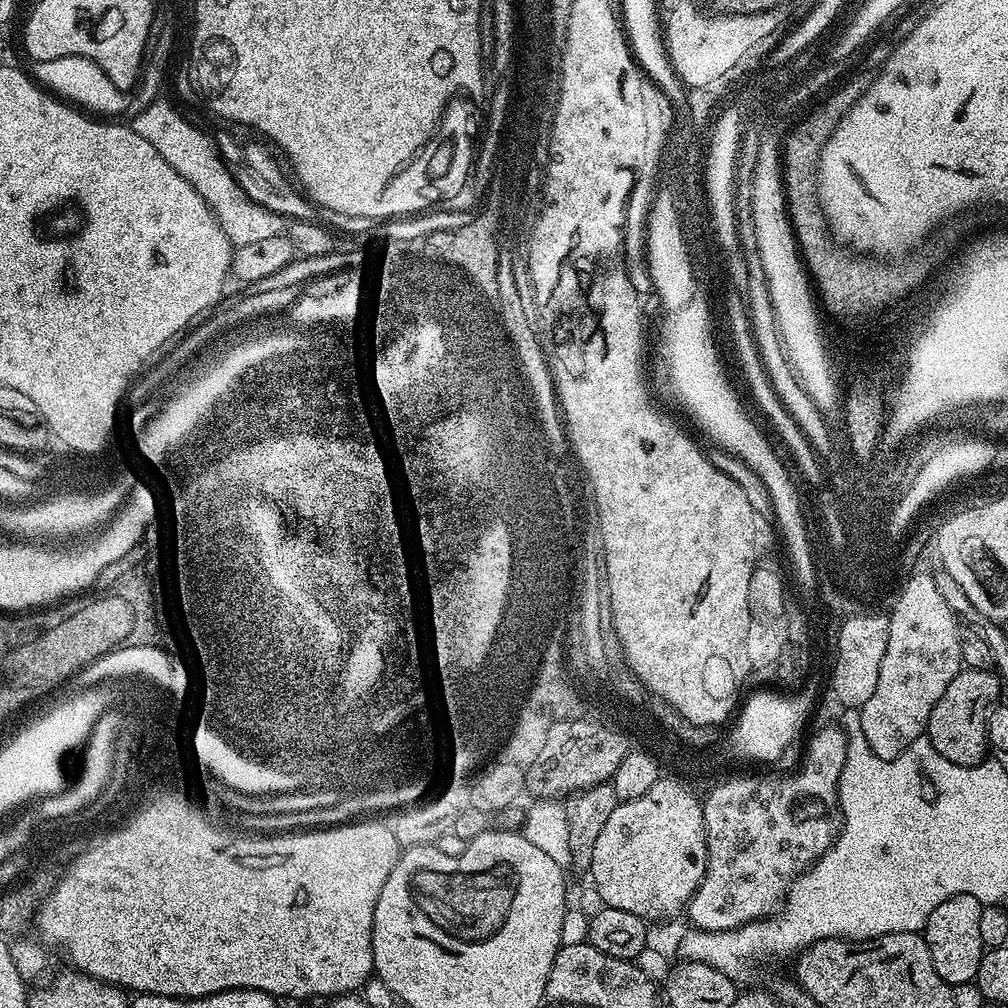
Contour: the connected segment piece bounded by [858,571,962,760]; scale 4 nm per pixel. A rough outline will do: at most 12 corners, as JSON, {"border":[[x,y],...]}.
{"border":[[933,573],[889,618],[877,686],[858,709],[879,760],[925,735],[962,671],[962,628]]}

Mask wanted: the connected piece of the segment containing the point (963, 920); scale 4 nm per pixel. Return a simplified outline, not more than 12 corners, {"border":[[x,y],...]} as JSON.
{"border":[[946,898],[922,935],[938,978],[971,984],[986,951],[984,907]]}

